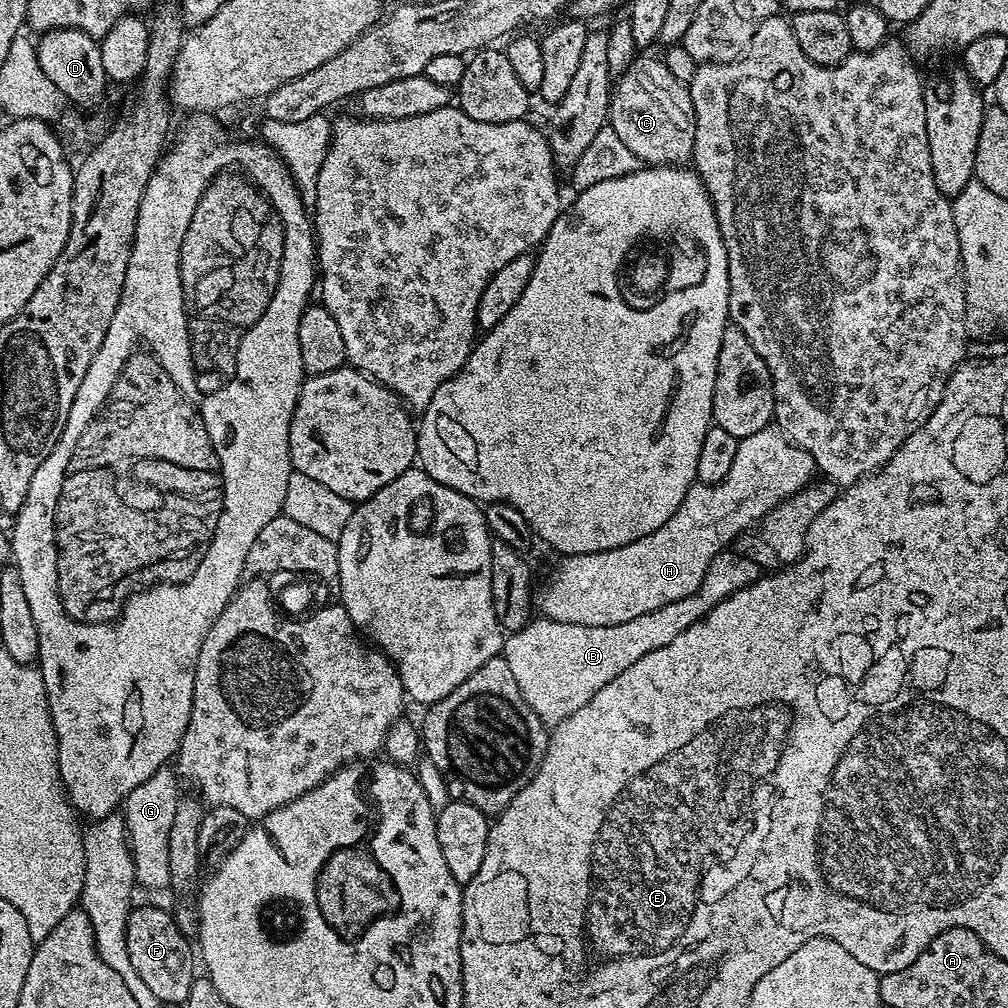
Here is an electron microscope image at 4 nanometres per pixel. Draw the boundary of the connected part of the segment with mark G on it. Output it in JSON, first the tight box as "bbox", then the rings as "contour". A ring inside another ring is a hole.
{"bbox":[122,767,180,891],"contour":[[[171,767],[159,768],[146,782],[136,786],[122,805],[136,881],[150,890],[165,891],[169,884],[170,829],[174,826],[174,815],[180,799],[176,784],[178,785],[178,778]]]}

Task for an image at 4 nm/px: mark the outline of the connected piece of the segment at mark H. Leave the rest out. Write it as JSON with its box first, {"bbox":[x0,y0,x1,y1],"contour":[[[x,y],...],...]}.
{"bbox":[543,422,817,626],"contour":[[[771,422],[756,434],[740,440],[738,454],[734,454],[734,466],[730,466],[730,474],[726,474],[722,482],[692,484],[670,522],[662,522],[654,534],[646,534],[646,538],[638,538],[614,550],[564,556],[544,588],[543,615],[550,620],[578,626],[618,626],[630,622],[630,618],[639,618],[641,614],[650,614],[670,602],[678,602],[678,598],[686,598],[686,594],[694,594],[706,578],[710,562],[727,549],[724,548],[727,544],[729,547],[739,536],[755,529],[768,512],[811,485],[812,475],[817,475],[817,472],[812,455],[794,444],[779,426]]]}

